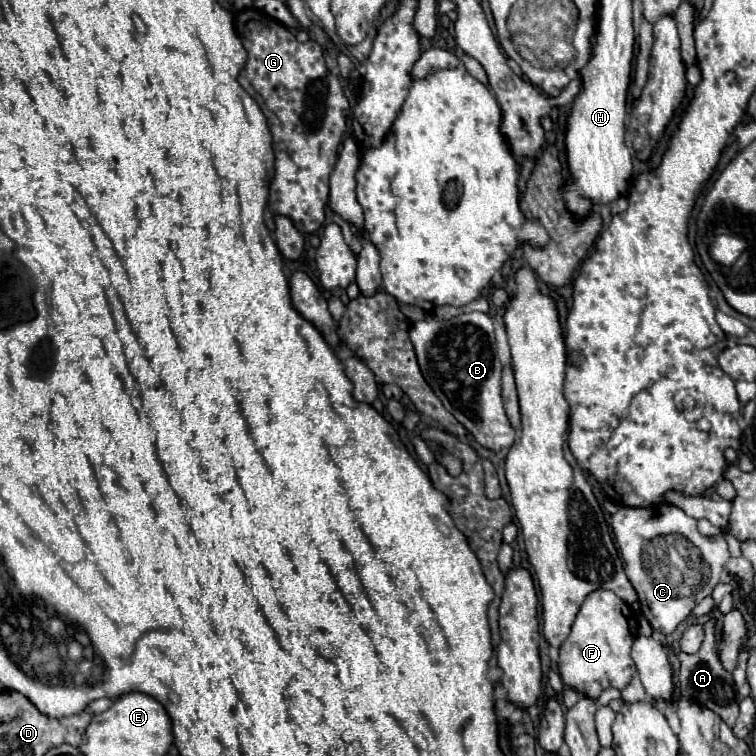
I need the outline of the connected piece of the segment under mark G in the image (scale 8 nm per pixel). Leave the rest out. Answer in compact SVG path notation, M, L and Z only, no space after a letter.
M270 16L248 20L238 34L248 52L248 62L238 76L238 82L258 102L260 110L268 118L268 128L274 138L272 146L276 154L276 174L270 184L270 192L276 196L276 202L270 202L270 208L276 214L290 216L300 232L316 232L326 220L330 174L334 168L328 156L320 152L320 144L328 134L328 130L334 130L334 136L344 136L346 114L350 108L348 100L344 96L340 80L326 68L324 52L318 42L306 42L306 44L298 42L284 24L272 20Z

